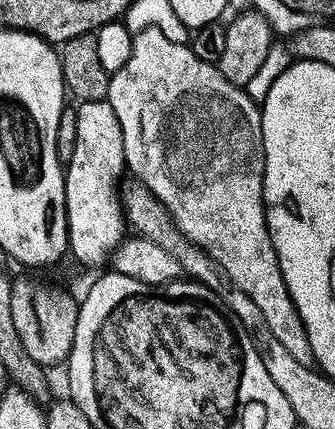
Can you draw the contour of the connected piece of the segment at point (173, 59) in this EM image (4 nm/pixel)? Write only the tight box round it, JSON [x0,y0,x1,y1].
[108,27,314,364]

